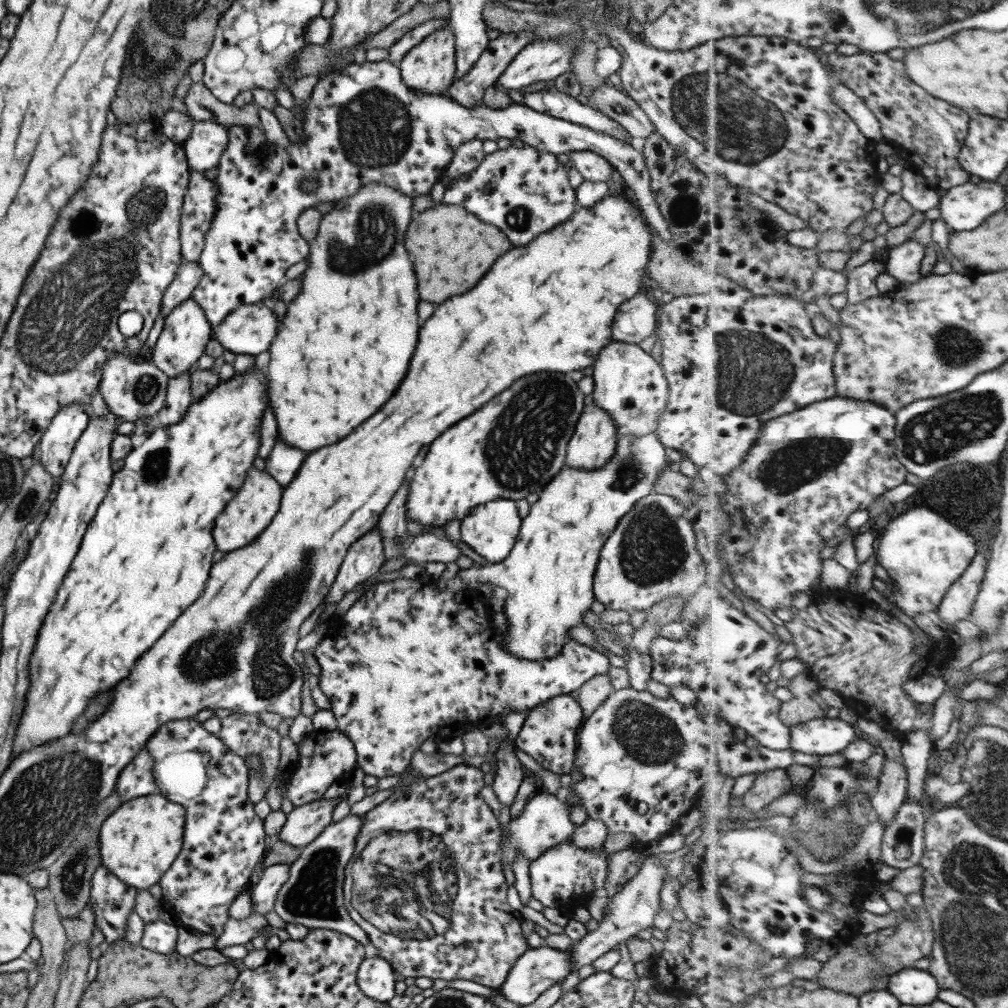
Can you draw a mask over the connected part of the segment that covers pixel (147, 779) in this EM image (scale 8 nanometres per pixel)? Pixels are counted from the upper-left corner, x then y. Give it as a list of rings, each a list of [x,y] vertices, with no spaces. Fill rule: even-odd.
[[[144,749],[137,754],[120,771],[115,783],[115,793],[121,803],[157,792],[156,782],[152,775],[152,758]]]

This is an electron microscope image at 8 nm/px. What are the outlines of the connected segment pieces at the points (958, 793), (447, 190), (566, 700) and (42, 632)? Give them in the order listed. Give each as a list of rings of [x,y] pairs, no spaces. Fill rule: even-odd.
[[[938,773],[926,778],[926,792],[930,804],[944,808],[947,805],[956,805],[970,792],[973,783],[959,781],[957,784],[947,782]]]
[[[527,145],[485,154],[469,174],[445,184],[442,200],[463,206],[479,220],[497,226],[513,246],[525,246],[538,234],[565,222],[578,208],[574,189],[569,187],[565,168],[555,154],[536,152]]]
[[[561,694],[529,709],[519,734],[514,739],[515,748],[531,756],[543,770],[553,774],[567,774],[571,772],[574,762],[575,733],[581,725],[581,708],[577,704],[576,696]]]
[[[253,365],[243,375],[234,373],[229,381],[219,382],[197,402],[192,401],[179,422],[167,426],[155,425],[149,430],[142,444],[132,447],[132,451],[124,456],[123,466],[113,474],[107,494],[99,503],[93,519],[87,524],[79,548],[62,578],[60,588],[57,588],[57,594],[49,605],[47,614],[41,621],[41,626],[38,628],[38,635],[28,658],[28,681],[30,685],[27,687],[22,714],[18,720],[19,726],[15,728],[10,754],[11,761],[19,756],[23,750],[47,744],[56,738],[63,738],[65,734],[69,734],[71,724],[77,720],[79,714],[82,714],[87,701],[100,692],[110,692],[120,680],[123,680],[123,677],[129,674],[134,661],[148,648],[151,648],[153,642],[171,626],[171,622],[202,594],[208,580],[210,566],[213,563],[212,554],[216,549],[211,534],[211,528],[214,526],[213,518],[215,518],[215,514],[221,513],[227,501],[231,500],[231,496],[237,493],[239,486],[245,480],[247,470],[253,468],[255,454],[258,454],[259,448],[259,424],[263,409],[266,406],[269,406],[266,374],[261,371],[261,368],[256,368]]]

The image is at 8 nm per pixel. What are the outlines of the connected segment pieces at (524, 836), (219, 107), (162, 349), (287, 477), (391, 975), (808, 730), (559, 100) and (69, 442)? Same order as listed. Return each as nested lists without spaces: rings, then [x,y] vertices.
[[[539,788],[523,805],[521,812],[506,822],[507,840],[500,834],[500,863],[510,865],[514,861],[515,850],[520,850],[529,861],[541,856],[549,848],[567,841],[576,827],[569,821],[569,806],[559,795],[549,794]]]
[[[191,82],[182,101],[189,118],[193,121],[210,120],[230,127],[241,125],[244,129],[252,126],[260,128],[257,104],[251,102],[240,108],[233,104],[225,105],[210,93],[202,82]]]
[[[191,296],[183,300],[167,316],[164,316],[163,326],[156,343],[150,351],[150,362],[165,373],[168,378],[173,378],[186,372],[193,362],[202,355],[205,344],[211,337],[211,325],[205,318],[200,306]]]
[[[280,434],[275,435],[271,452],[265,458],[265,472],[277,482],[278,486],[287,487],[299,471],[305,454],[295,447],[283,444]]]
[[[377,956],[363,958],[356,974],[360,992],[377,1002],[387,1003],[395,996],[395,972],[393,968]]]
[[[815,718],[791,728],[791,750],[825,756],[847,749],[855,741],[855,728],[835,718]]]
[[[555,88],[530,93],[521,89],[506,89],[506,93],[513,103],[527,106],[535,112],[604,132],[618,141],[631,139],[630,134],[618,122],[604,116],[600,111],[580,104],[575,97],[565,95]]]
[[[67,403],[51,418],[38,440],[36,454],[43,470],[57,480],[63,473],[77,437],[88,423],[89,410],[83,403]]]

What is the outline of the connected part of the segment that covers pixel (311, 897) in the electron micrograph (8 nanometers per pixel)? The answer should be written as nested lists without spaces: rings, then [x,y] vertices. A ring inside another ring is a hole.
[[[348,813],[337,822],[330,822],[309,844],[302,846],[298,857],[290,864],[287,880],[277,891],[272,910],[286,922],[302,924],[307,929],[327,929],[345,934],[367,946],[367,935],[351,920],[344,907],[342,886],[344,870],[353,849],[355,837],[362,827],[361,815]]]

